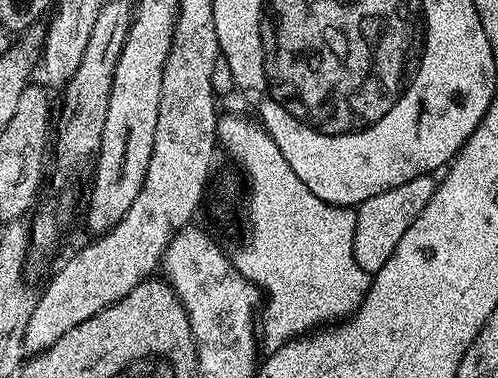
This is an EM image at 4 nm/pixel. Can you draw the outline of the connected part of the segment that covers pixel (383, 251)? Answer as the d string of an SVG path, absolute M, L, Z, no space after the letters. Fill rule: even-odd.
M434 175L418 176L413 178L413 182L393 186L393 190L385 190L385 194L377 194L354 209L356 230L353 234L353 258L357 258L361 270L373 274L389 262L389 254L393 254L393 250L397 250L397 242L401 242L401 234L409 230L415 217L425 210L429 198L433 198L436 183Z

